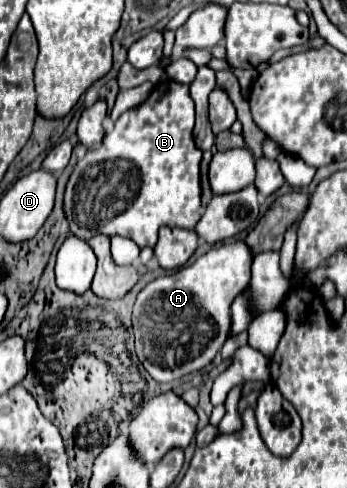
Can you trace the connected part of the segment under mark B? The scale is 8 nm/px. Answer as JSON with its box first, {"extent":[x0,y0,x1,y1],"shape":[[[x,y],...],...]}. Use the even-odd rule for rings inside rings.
{"extent":[65,81,203,247],"shape":[[[165,81],[155,85],[149,99],[139,107],[125,111],[111,133],[105,135],[103,145],[97,151],[89,151],[71,173],[65,187],[65,217],[71,233],[87,241],[93,235],[121,235],[133,239],[139,247],[155,247],[157,231],[161,225],[195,229],[203,215],[201,207],[201,185],[199,185],[199,163],[201,151],[193,141],[195,105],[189,95],[189,85]]]}

